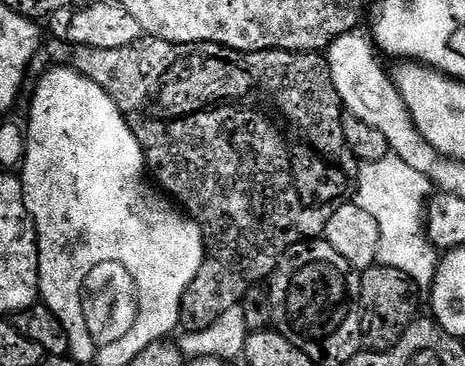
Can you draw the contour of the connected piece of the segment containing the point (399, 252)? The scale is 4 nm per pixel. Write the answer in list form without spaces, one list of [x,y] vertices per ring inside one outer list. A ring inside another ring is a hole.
[[[396,155],[389,156],[378,165],[363,163],[360,174],[356,200],[379,226],[383,255],[391,257],[391,266],[402,272],[400,274],[405,279],[419,289],[429,289],[438,263],[437,249],[426,235],[426,215],[424,216],[426,197],[434,188],[432,182],[427,175],[416,172]]]

